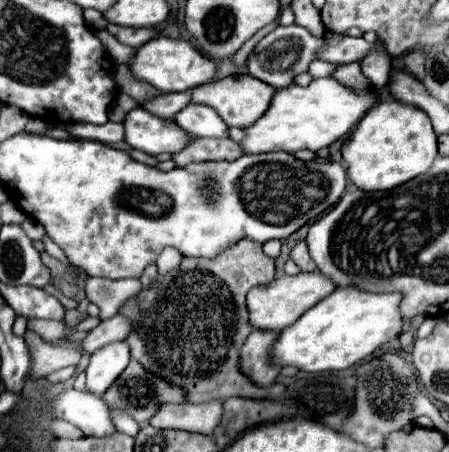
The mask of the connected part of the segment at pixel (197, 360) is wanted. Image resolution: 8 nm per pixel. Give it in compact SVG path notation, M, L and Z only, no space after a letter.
M250 238L238 240L234 246L222 250L216 258L188 258L184 256L180 266L168 274L158 274L156 282L150 288L144 288L138 296L130 298L118 314L130 318L134 322L134 330L126 336L126 344L130 346L130 356L138 360L148 372L154 376L178 386L188 398L188 402L208 402L212 398L280 398L284 392L282 382L274 382L268 388L256 386L248 376L240 372L240 348L248 334L252 332L252 324L248 322L246 294L254 286L264 286L274 280L276 264L274 258L266 256L260 248L260 242Z

